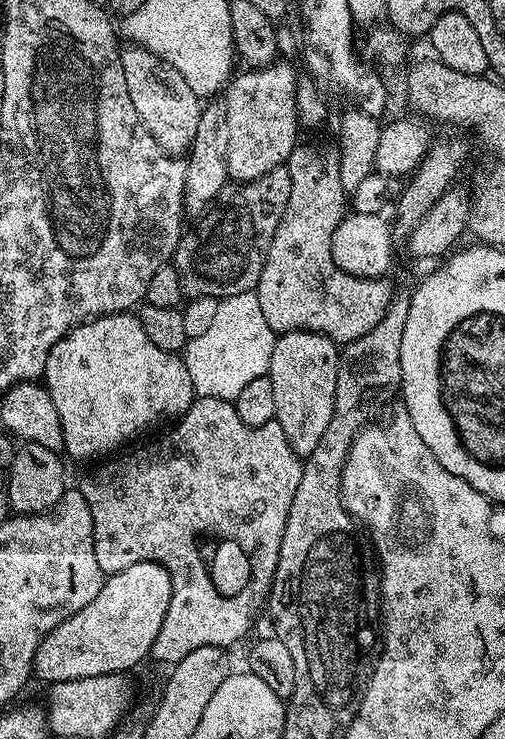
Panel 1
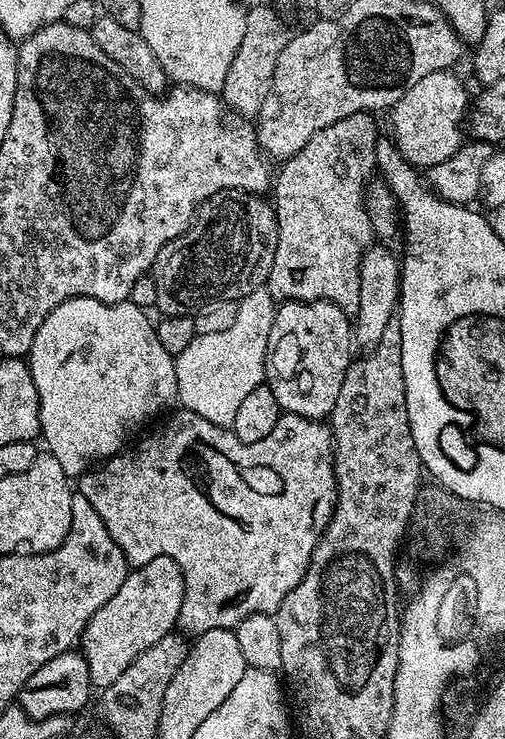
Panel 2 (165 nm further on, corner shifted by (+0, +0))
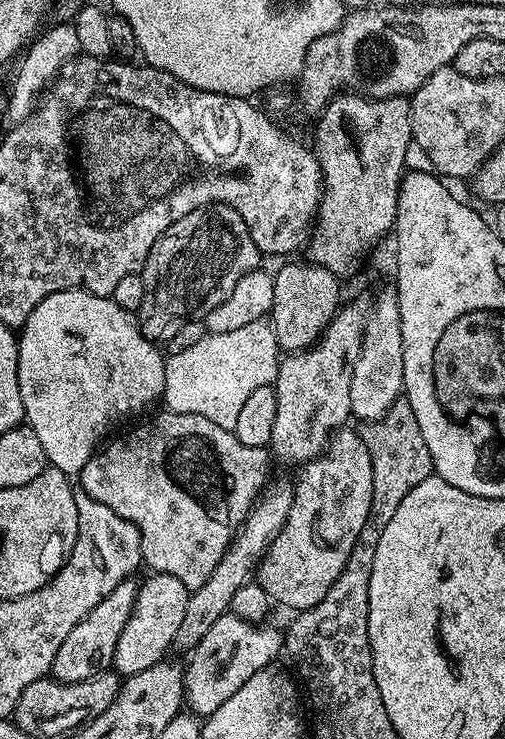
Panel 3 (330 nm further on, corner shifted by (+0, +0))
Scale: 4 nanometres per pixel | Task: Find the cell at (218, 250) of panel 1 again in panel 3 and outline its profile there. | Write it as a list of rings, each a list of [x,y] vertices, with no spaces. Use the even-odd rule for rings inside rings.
[[[206,204],[186,214],[186,218],[178,218],[178,222],[174,222],[174,226],[163,232],[158,242],[154,242],[142,269],[146,286],[146,298],[142,298],[142,306],[138,313],[142,334],[153,342],[167,342],[174,338],[174,334],[178,334],[182,326],[186,326],[186,322],[204,320],[210,314],[210,310],[214,310],[214,306],[222,306],[222,302],[230,298],[230,290],[238,286],[243,276],[261,267],[260,259],[262,253],[254,242],[252,230],[246,226],[237,208],[228,204]]]

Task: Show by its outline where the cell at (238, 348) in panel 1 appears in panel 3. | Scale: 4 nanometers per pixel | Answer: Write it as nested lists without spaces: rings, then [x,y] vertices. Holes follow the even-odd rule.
[[[267,319],[229,332],[208,332],[202,342],[165,359],[163,407],[178,414],[202,414],[214,426],[231,430],[250,393],[258,386],[275,385],[281,359],[280,343]]]

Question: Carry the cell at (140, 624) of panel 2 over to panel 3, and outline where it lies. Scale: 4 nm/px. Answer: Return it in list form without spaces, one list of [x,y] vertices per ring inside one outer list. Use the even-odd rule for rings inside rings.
[[[165,572],[149,575],[145,584],[141,583],[136,589],[136,605],[132,608],[130,618],[118,638],[118,646],[114,650],[112,668],[121,677],[142,674],[142,670],[150,670],[150,666],[160,663],[169,655],[175,645],[178,626],[186,614],[186,602],[190,589],[182,586],[178,578]]]

